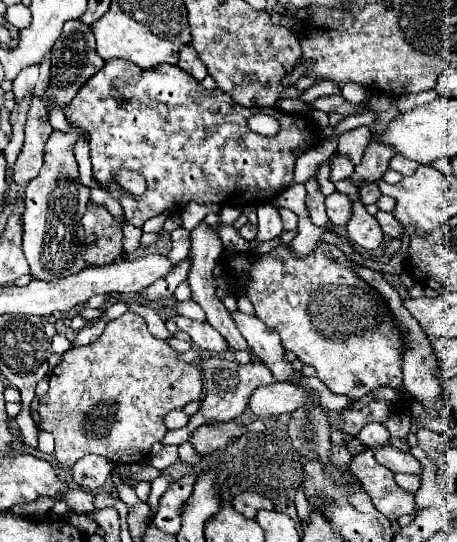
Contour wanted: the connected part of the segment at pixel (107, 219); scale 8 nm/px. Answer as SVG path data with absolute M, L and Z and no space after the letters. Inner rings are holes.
M88 202L86 214L82 218L86 240L90 248L86 252L86 262L90 266L104 266L122 256L122 222L106 212L106 208Z

